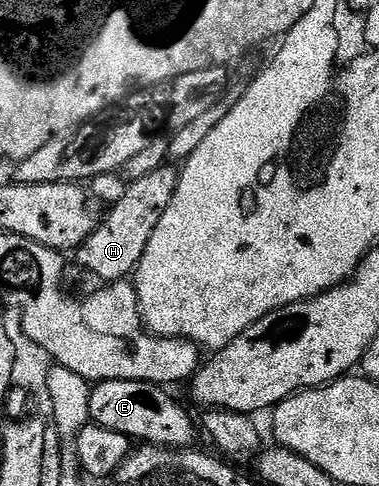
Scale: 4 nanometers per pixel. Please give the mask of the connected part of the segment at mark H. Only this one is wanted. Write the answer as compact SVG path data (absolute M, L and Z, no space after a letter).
M162 166L155 172L128 183L121 202L110 205L107 217L96 223L87 243L77 249L79 264L87 272L92 272L99 282L114 282L130 277L135 267L145 254L145 246L149 246L149 238L153 238L153 230L157 222L161 222L161 214L173 202L175 187L179 181L179 172L169 166Z

